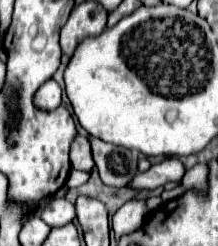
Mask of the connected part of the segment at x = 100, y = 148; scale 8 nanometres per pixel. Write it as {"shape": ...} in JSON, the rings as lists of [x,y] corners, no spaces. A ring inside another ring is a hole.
{"shape":[[[88,137],[100,179],[110,187],[124,187],[138,173],[138,155],[130,149]]]}

